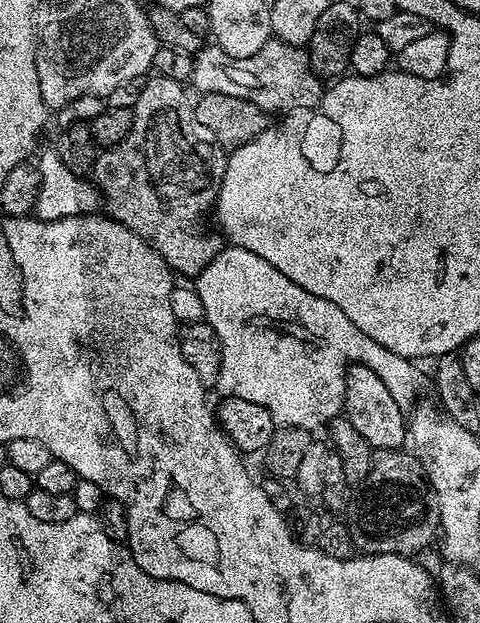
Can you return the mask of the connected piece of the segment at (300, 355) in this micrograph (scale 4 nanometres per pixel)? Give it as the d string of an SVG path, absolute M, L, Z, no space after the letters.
M229 244L205 266L196 276L196 293L204 321L209 324L218 337L220 344L220 376L216 387L222 398L239 398L252 400L252 404L260 404L260 408L268 408L275 427L299 426L305 430L317 431L317 426L325 427L343 413L342 397L346 387L346 369L351 364L367 366L378 371L380 380L392 392L392 400L403 408L410 408L419 401L418 393L422 390L422 374L415 363L404 356L396 356L396 352L388 352L372 336L364 336L336 304L324 300L320 296L312 296L300 284L292 284L284 272L272 268L264 256L256 256L256 252L248 252L248 248L240 248Z

